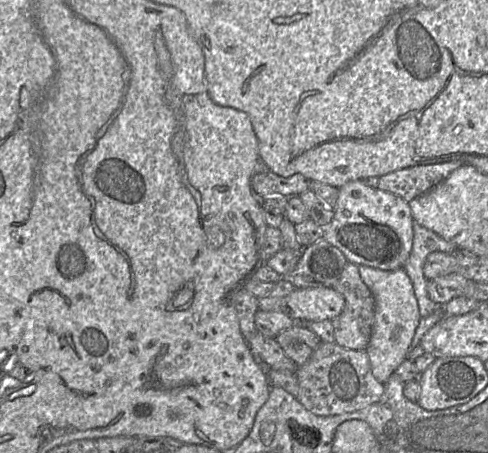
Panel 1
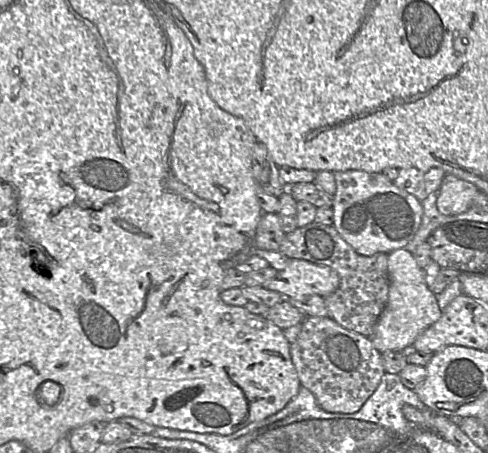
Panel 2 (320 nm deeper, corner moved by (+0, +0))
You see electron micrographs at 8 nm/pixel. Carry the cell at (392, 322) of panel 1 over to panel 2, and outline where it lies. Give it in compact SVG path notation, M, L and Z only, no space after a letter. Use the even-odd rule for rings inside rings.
M404 248L389 252L387 266L389 274L388 301L375 324L371 337L369 337L372 345L380 353L401 351L405 347L413 345L416 338L436 322L442 314L436 294L426 284L424 270L418 266L411 252Z

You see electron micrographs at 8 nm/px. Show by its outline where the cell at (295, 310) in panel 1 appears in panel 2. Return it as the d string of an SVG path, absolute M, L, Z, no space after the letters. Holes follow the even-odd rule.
M289 259L287 266L277 271L276 276L265 281L262 286L293 300L315 294L325 298L333 293L339 284L340 277L334 269L306 260Z

